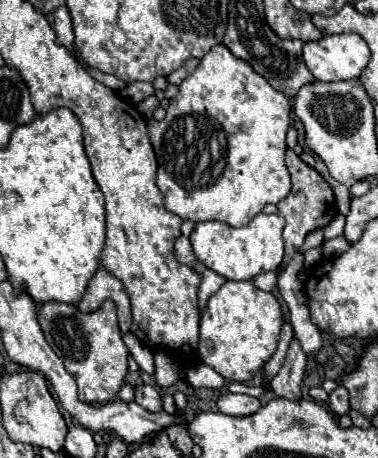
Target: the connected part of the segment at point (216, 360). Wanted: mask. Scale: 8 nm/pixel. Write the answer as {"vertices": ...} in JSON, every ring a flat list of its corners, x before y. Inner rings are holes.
{"vertices":[[225,282,201,314,199,358,227,382,247,382,275,354,283,322,281,304,271,292,255,288,251,282]]}

